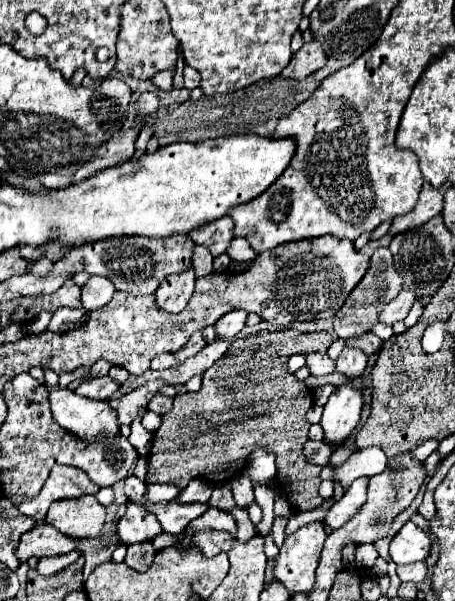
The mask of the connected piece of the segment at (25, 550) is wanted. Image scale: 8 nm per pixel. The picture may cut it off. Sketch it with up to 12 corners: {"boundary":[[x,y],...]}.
{"boundary":[[48,523],[24,533],[16,549],[20,561],[66,555],[72,539]]}

